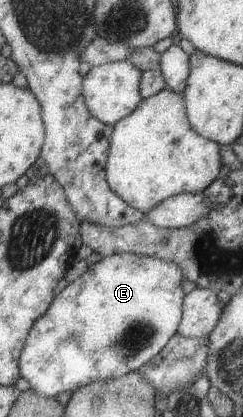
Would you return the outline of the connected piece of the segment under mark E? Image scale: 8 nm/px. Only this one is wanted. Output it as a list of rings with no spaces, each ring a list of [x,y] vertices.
[[[128,252],[103,256],[56,293],[46,311],[34,321],[18,360],[19,375],[38,395],[54,398],[62,391],[73,392],[90,382],[136,371],[177,332],[184,297],[182,282],[182,273],[174,263]]]

